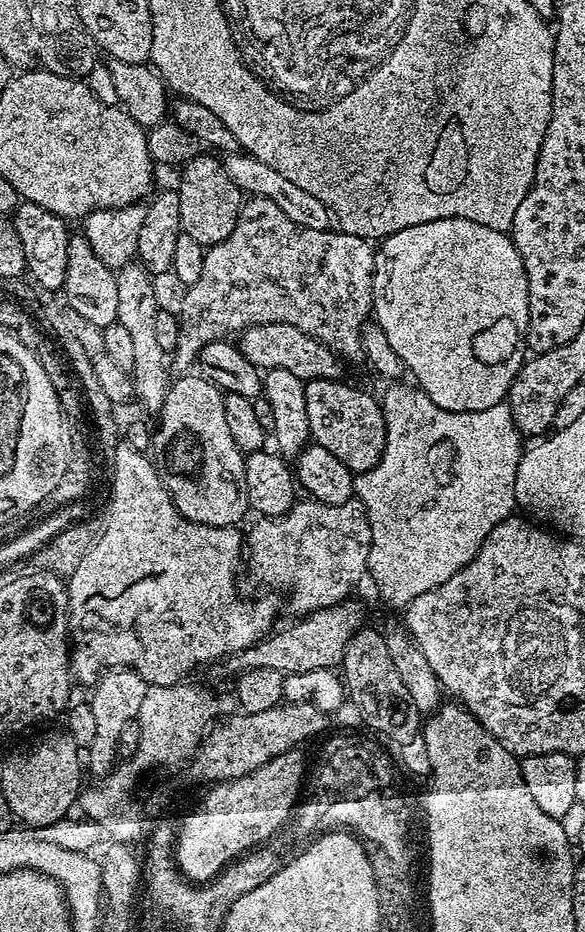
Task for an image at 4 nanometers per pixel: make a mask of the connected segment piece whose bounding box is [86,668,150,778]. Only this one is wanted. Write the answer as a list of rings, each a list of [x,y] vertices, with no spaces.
[[[114,668],[105,671],[91,689],[93,692],[90,703],[96,722],[94,742],[90,742],[90,746],[86,750],[86,768],[87,771],[89,768],[96,775],[94,777],[103,778],[116,767],[122,730],[126,730],[126,726],[135,721],[142,701],[146,699],[146,690],[149,687],[150,685],[131,668]]]

